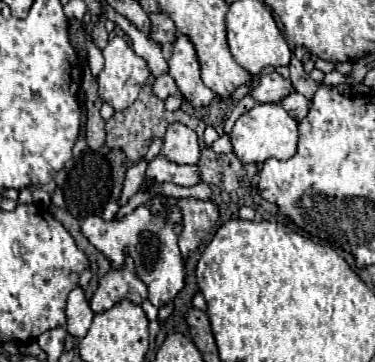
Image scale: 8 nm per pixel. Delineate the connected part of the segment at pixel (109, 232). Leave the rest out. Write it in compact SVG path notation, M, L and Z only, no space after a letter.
M140 205L120 221L104 221L100 215L90 215L82 223L84 237L102 251L112 267L122 267L124 257L130 253L136 263L138 277L148 285L148 301L154 307L170 303L184 287L184 261L178 249L178 233L182 231L182 213L174 207L168 215L152 215L148 205Z

